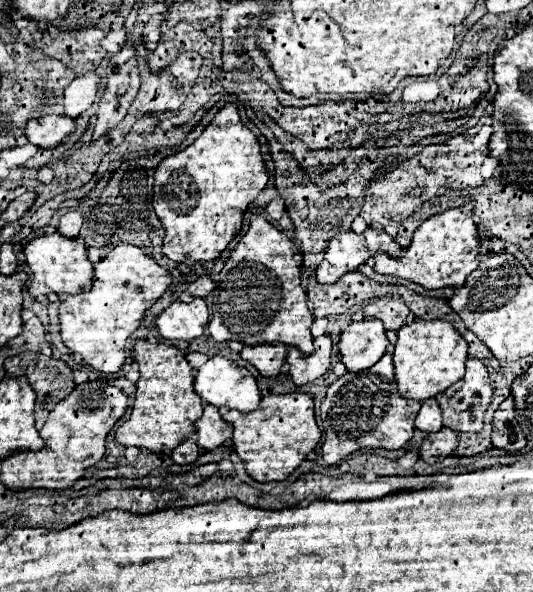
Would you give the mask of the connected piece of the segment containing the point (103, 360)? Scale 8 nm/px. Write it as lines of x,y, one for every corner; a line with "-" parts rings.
118,244
106,258
94,262
92,288
64,296
60,302
60,334
70,352
82,356
98,372
114,374
122,368
126,338
140,326
140,320
170,286
170,272
158,266
138,246

